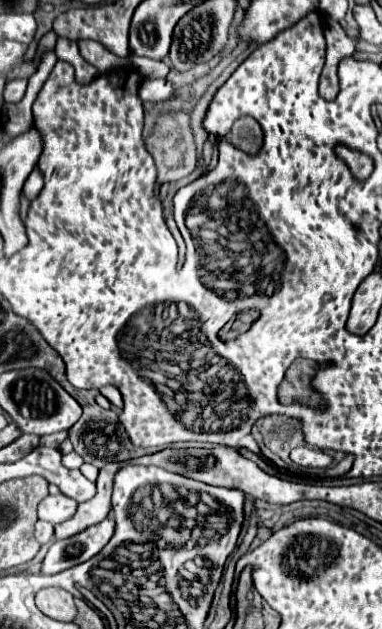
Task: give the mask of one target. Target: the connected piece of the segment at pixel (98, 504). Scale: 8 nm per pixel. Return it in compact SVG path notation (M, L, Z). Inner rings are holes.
M109 463L99 471L97 477L97 495L91 501L85 501L77 507L77 513L59 523L55 527L55 539L67 539L83 529L97 525L101 519L105 519L111 511L111 489L113 489L113 475L117 473L117 463Z

